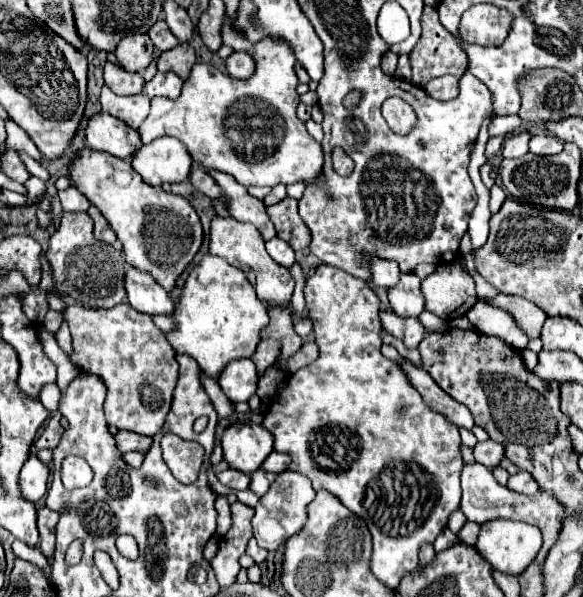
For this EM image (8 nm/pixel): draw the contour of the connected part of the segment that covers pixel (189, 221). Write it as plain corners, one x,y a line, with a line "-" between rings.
92,149
78,153
70,169
70,179
108,219
124,247
126,263
150,273
156,283
160,283
166,291
172,291
178,277
202,245
204,233
194,207
184,197
144,183
132,169
130,161

